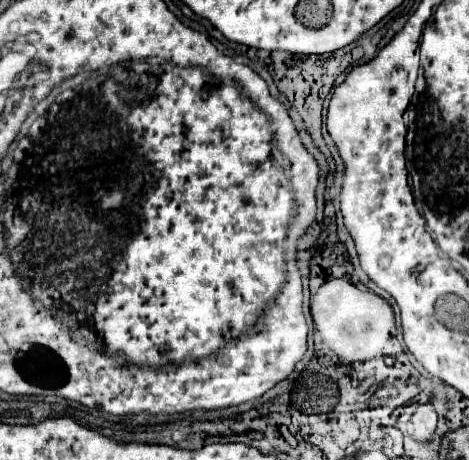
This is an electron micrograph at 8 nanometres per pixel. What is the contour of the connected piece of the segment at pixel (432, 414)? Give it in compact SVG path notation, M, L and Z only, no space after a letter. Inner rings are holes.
M430 403L426 405L418 405L416 413L412 415L412 425L414 425L414 433L412 437L420 443L428 443L434 437L436 431L436 411L432 409Z

